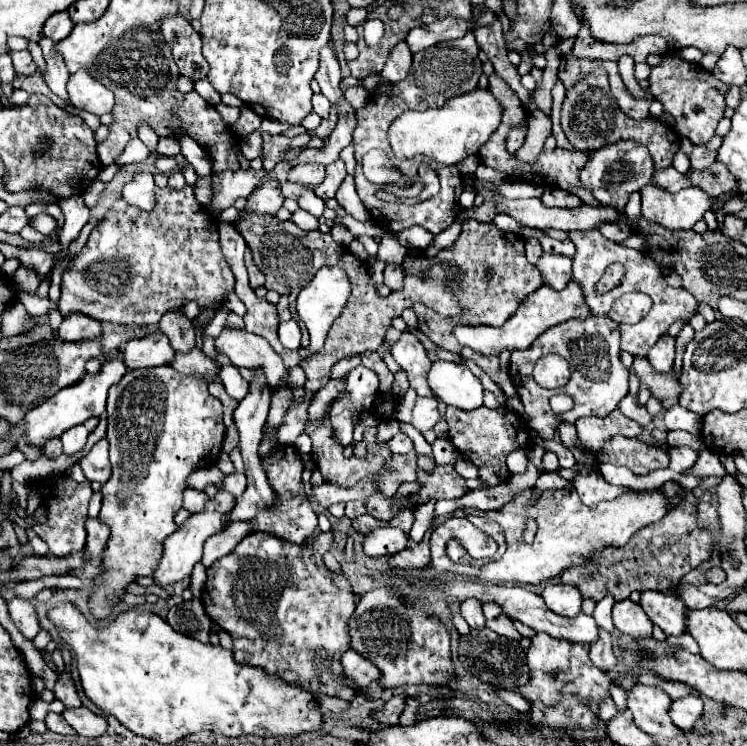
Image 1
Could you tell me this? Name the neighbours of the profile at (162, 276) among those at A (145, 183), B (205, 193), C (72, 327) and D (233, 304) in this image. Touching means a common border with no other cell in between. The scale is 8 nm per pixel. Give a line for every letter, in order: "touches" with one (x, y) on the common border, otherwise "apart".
A: touches (142, 209)
B: touches (197, 199)
C: touches (87, 315)
D: touches (226, 296)

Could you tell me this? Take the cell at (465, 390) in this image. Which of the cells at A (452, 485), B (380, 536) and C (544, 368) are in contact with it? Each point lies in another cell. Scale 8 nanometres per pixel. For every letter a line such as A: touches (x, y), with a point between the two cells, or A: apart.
A: apart
B: apart
C: apart

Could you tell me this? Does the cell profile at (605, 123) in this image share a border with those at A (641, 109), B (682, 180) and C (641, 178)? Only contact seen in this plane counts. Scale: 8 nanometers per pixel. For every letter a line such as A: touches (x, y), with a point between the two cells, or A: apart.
A: touches (615, 99)
B: touches (664, 169)
C: touches (633, 141)

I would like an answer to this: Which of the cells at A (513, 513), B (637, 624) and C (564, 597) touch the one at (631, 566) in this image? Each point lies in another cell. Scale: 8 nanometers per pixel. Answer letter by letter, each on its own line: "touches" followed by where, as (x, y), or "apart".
A: touches (633, 534)
B: touches (622, 600)
C: touches (575, 587)

